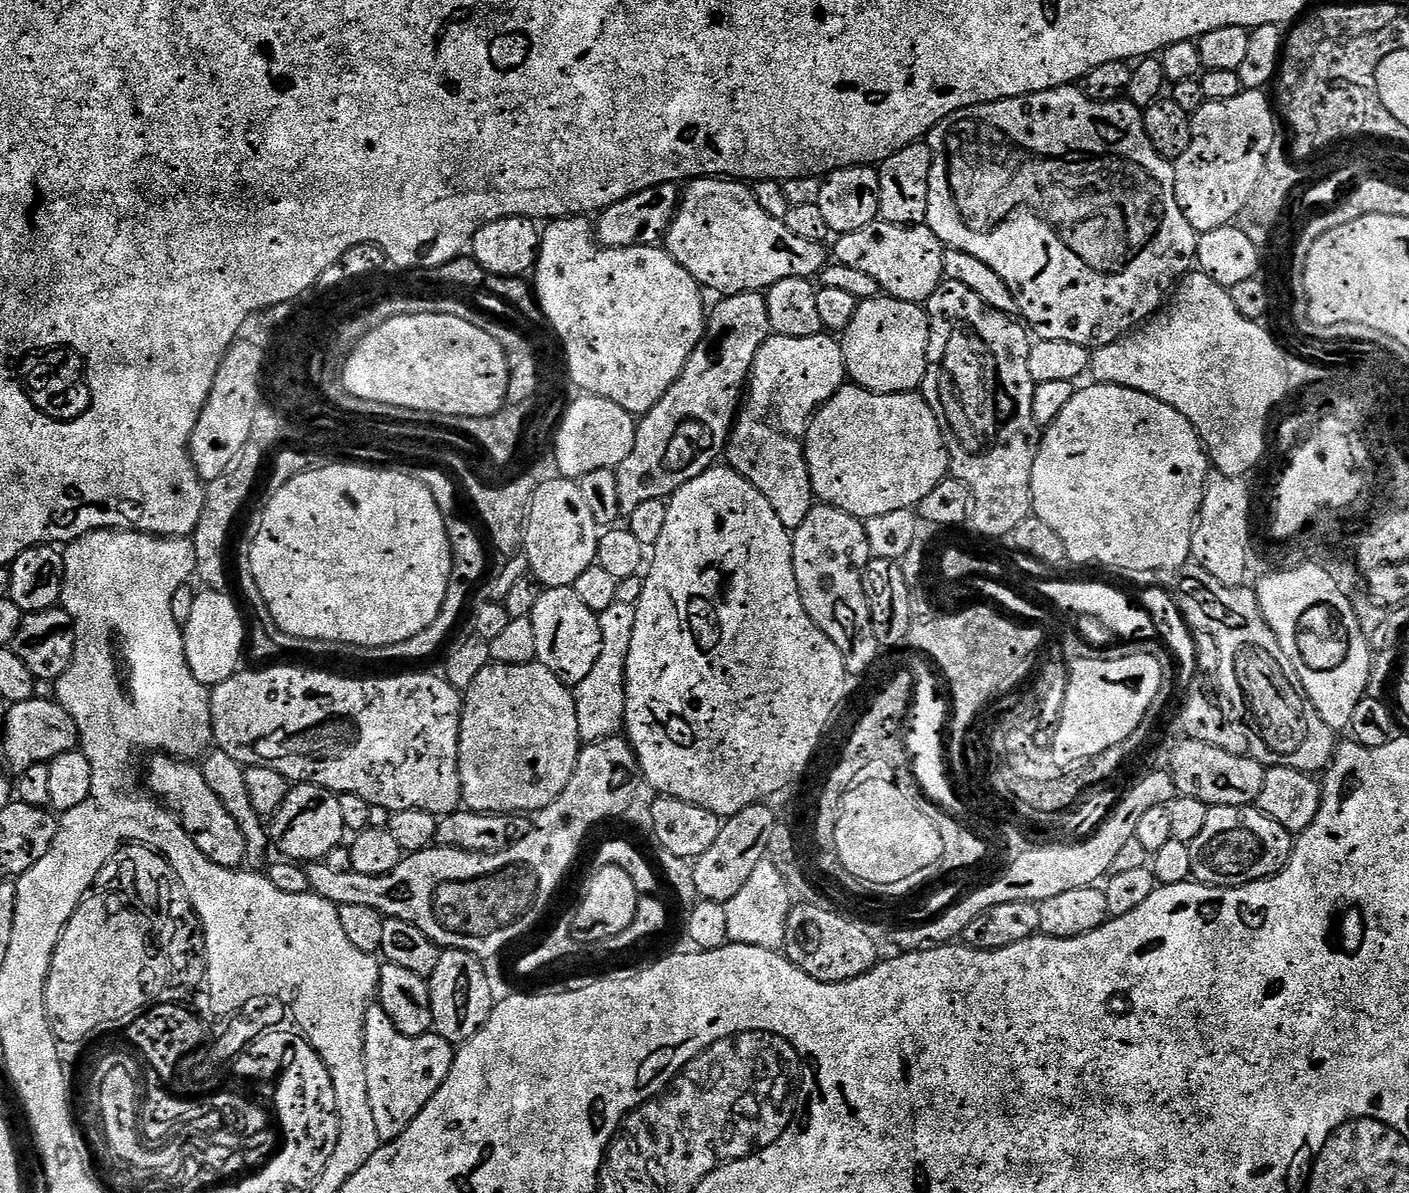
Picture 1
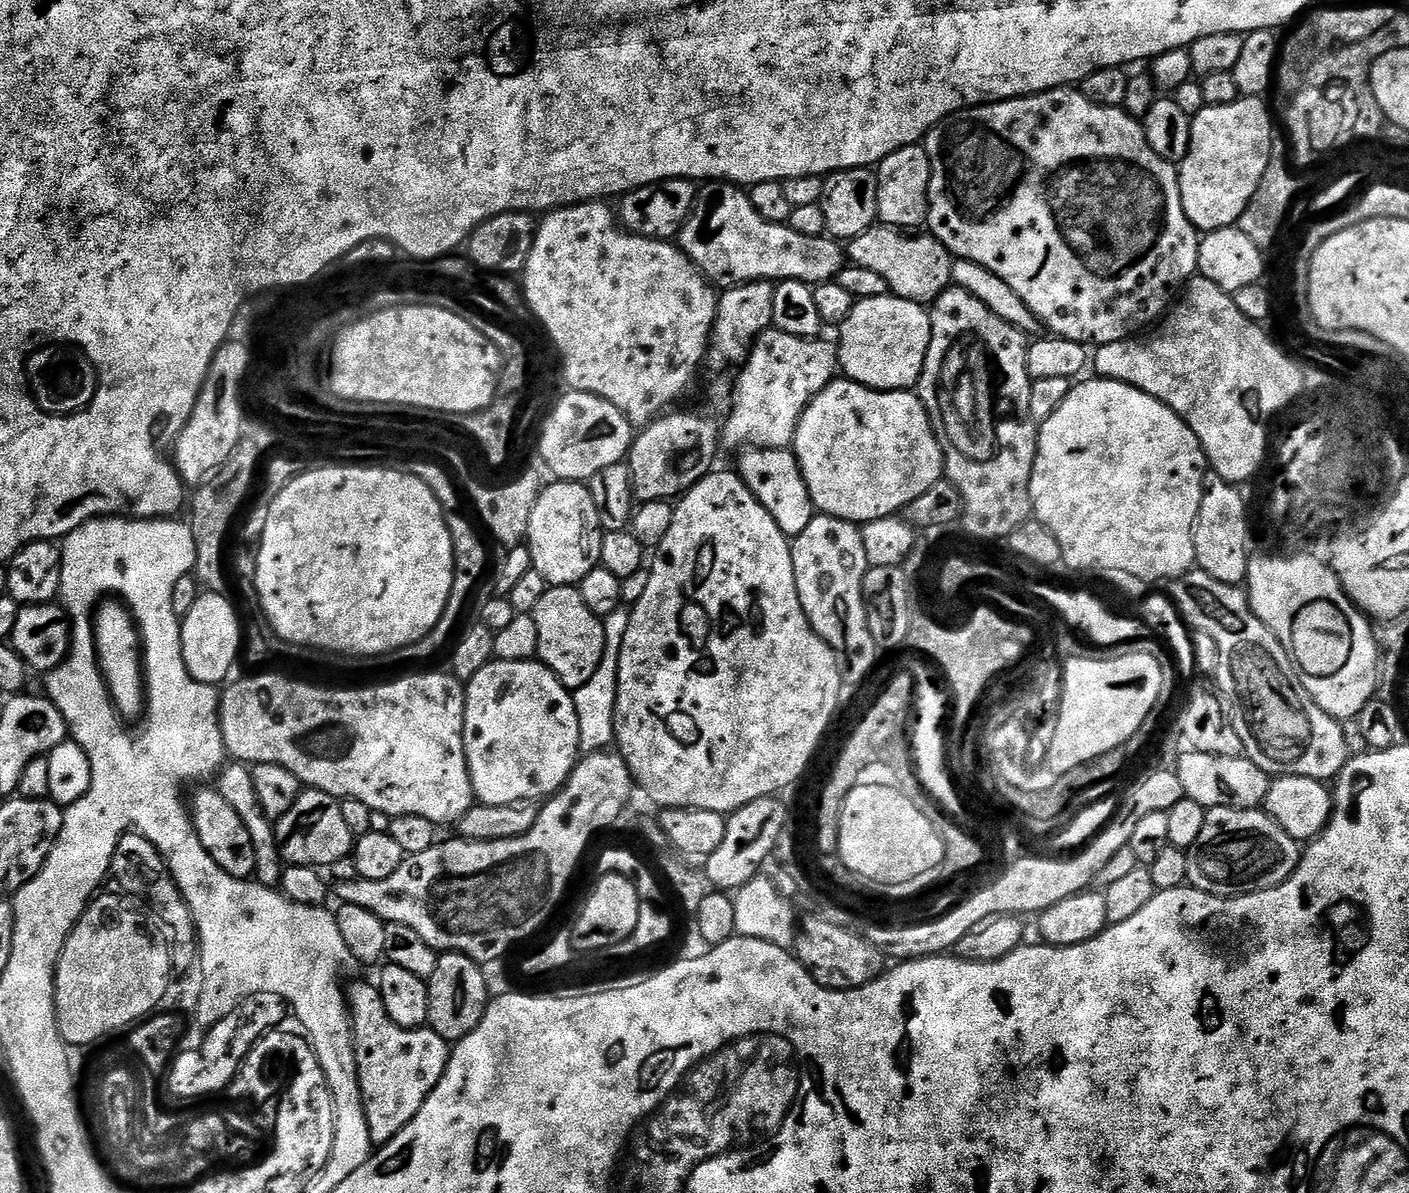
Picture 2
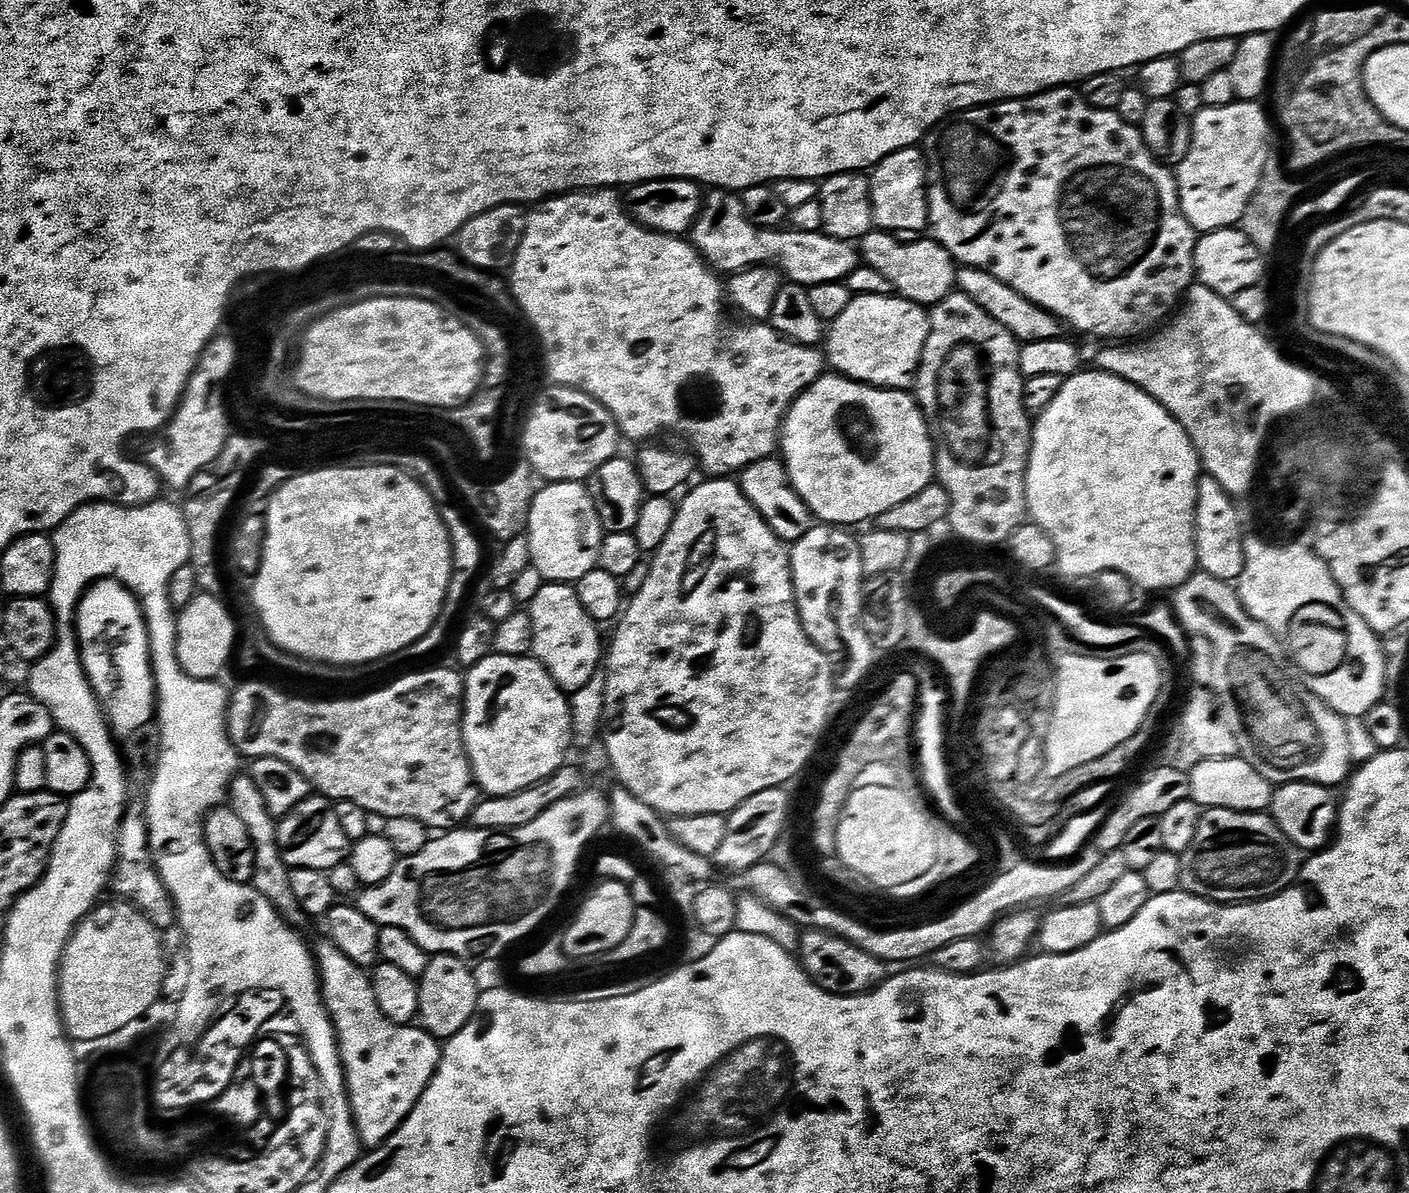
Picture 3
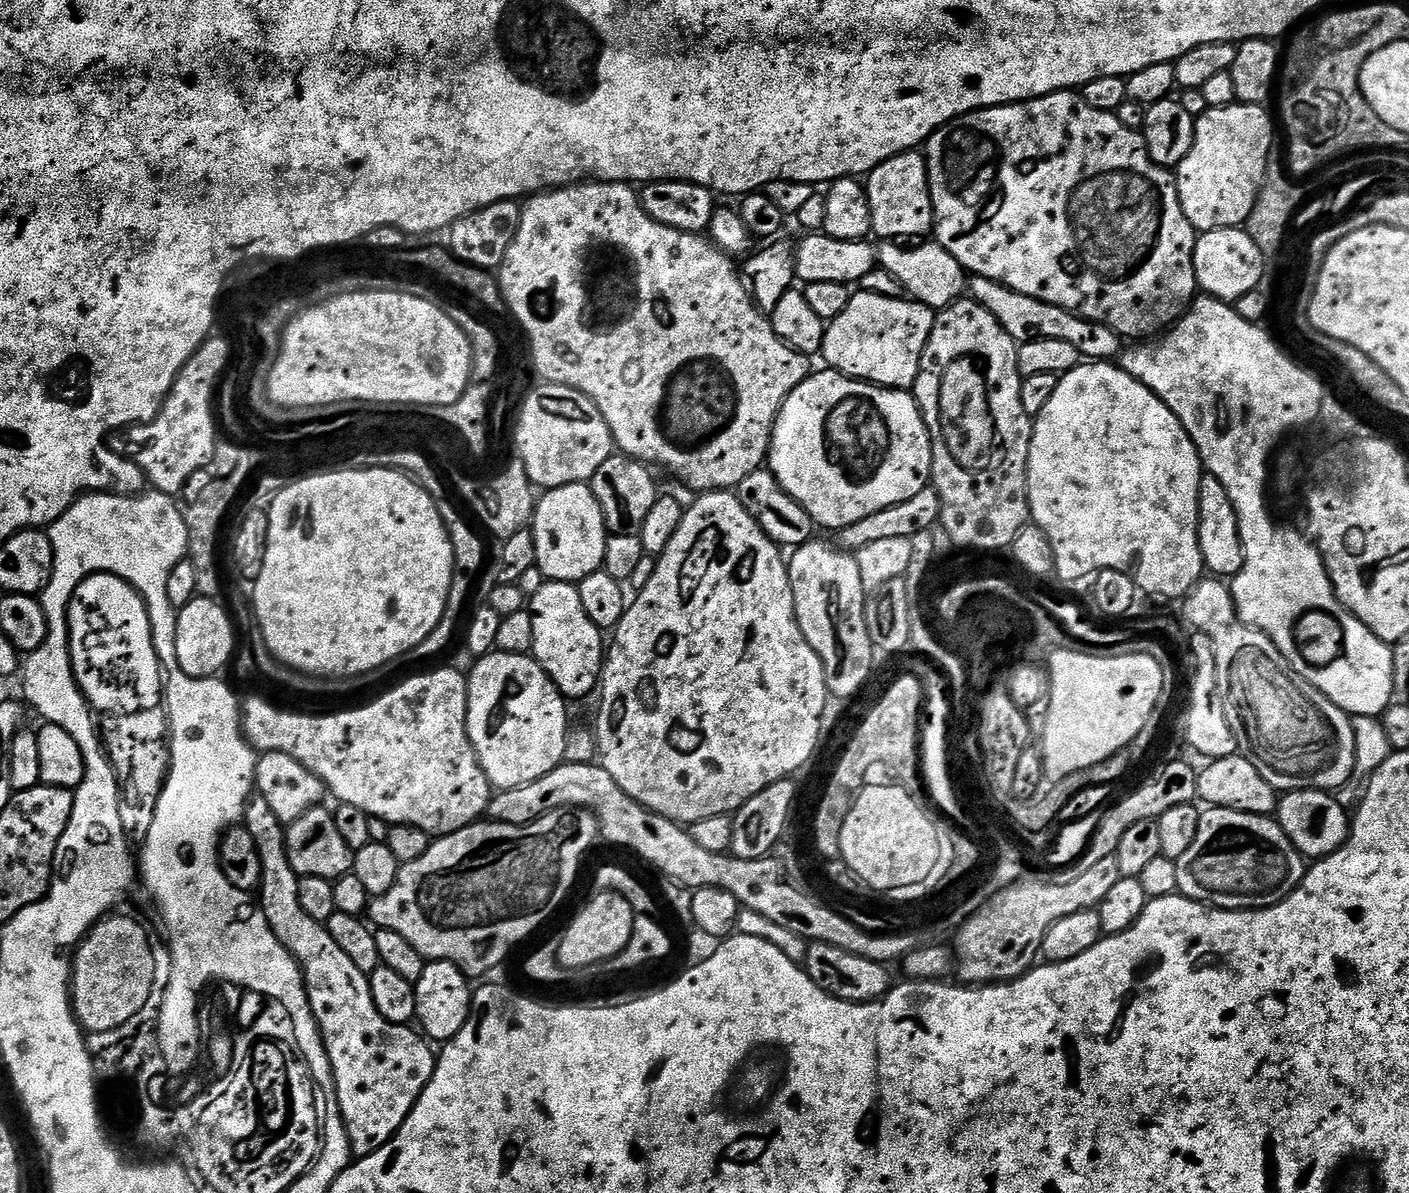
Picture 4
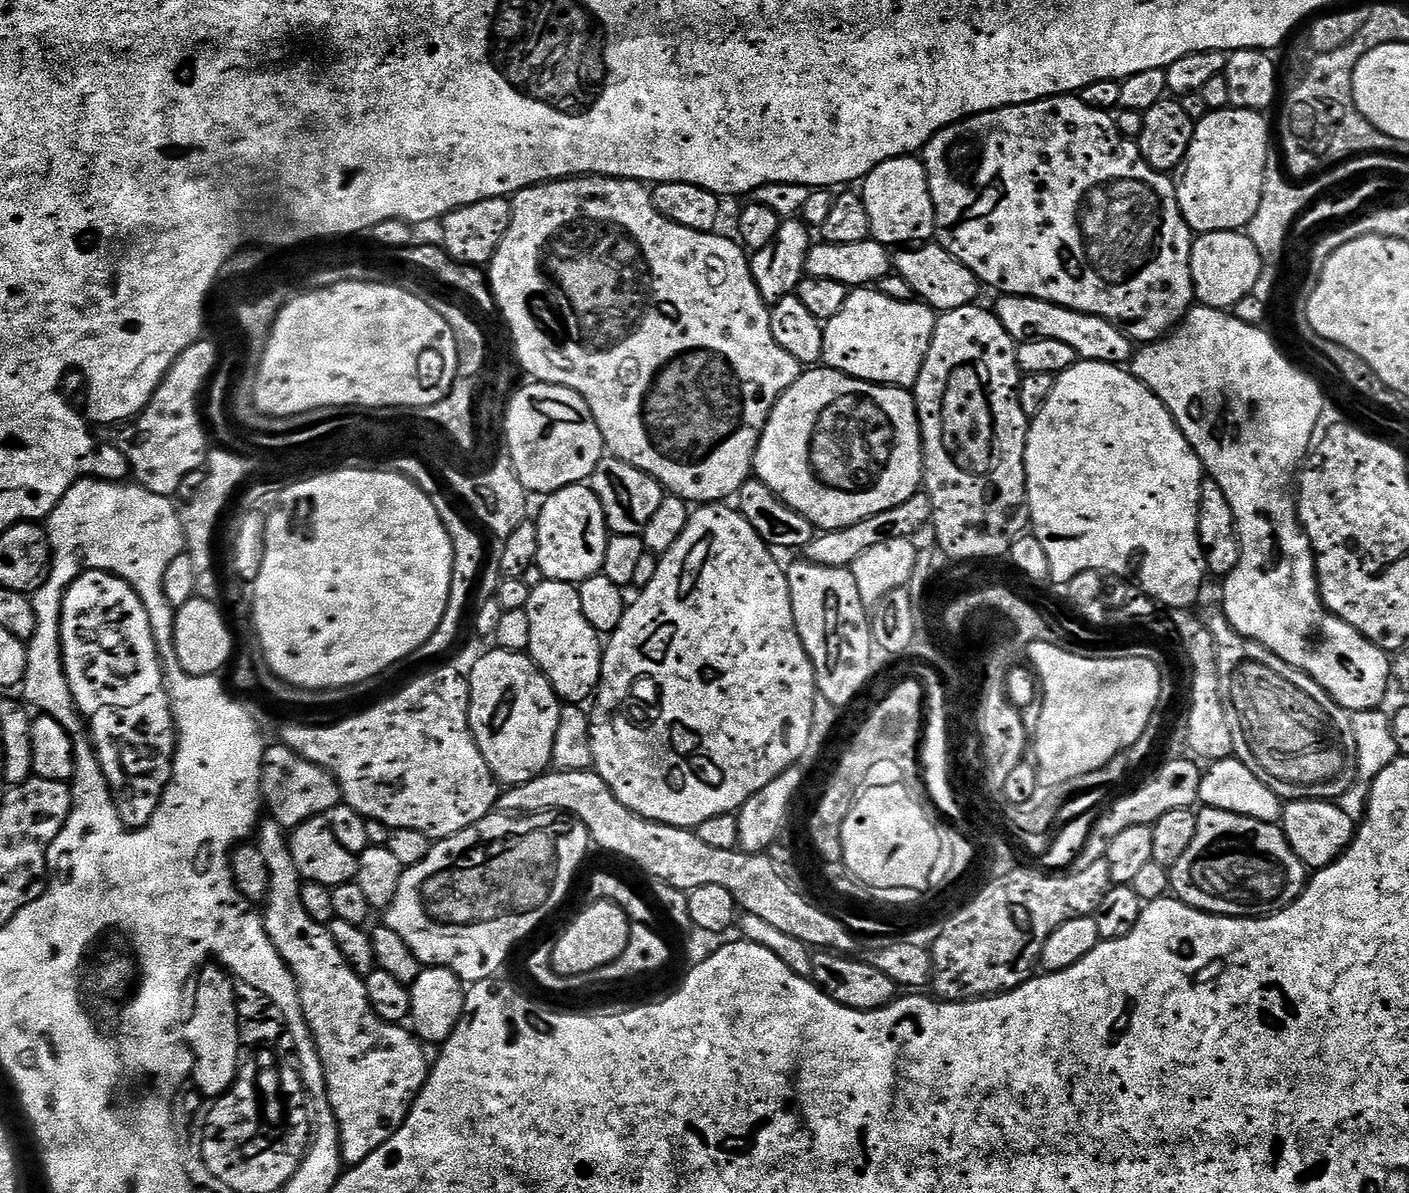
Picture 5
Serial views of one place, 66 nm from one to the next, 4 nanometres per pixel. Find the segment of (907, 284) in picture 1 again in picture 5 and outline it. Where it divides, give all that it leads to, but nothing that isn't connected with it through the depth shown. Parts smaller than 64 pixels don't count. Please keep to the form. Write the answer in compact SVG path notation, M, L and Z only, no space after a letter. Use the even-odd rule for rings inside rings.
M924 242L919 246L908 246L897 251L894 256L894 272L895 275L906 278L906 282L910 282L913 293L937 313L958 310L981 299L980 279L938 242Z

